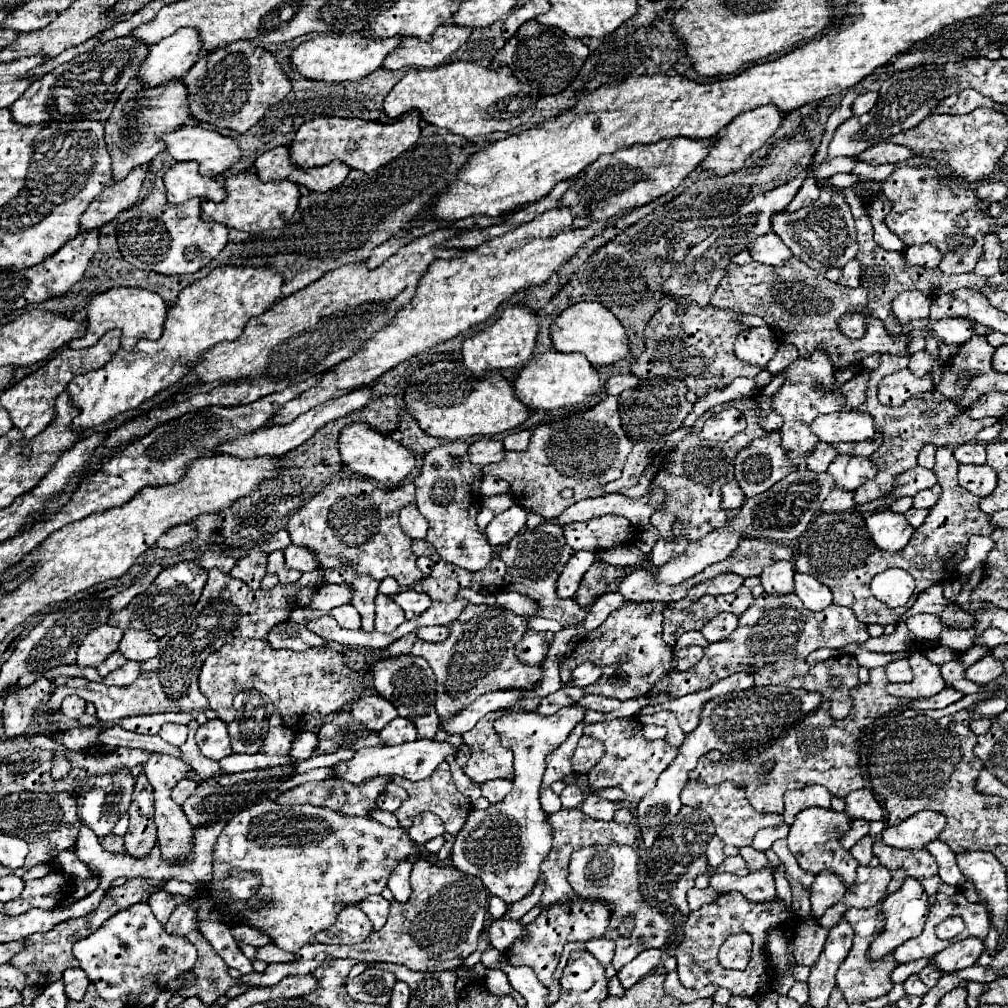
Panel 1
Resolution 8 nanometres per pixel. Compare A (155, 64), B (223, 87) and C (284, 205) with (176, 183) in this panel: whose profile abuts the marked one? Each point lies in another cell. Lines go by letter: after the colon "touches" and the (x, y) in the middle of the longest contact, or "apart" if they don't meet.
A: apart
B: apart
C: touches (218, 201)

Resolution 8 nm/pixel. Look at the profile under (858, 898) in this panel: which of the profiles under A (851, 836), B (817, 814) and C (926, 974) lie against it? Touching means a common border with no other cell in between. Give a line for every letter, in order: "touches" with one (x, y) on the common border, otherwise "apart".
A: apart
B: touches (855, 878)
C: apart

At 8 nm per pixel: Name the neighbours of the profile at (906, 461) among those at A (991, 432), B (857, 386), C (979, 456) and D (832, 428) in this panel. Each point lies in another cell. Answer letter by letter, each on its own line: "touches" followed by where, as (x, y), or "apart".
A: touches (983, 428)
B: touches (866, 391)
C: touches (963, 443)
D: touches (868, 413)

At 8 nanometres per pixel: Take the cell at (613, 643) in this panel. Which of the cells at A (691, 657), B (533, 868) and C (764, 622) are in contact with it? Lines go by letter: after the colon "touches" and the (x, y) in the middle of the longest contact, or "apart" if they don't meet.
A: touches (673, 659)
B: touches (554, 712)
C: touches (659, 679)

